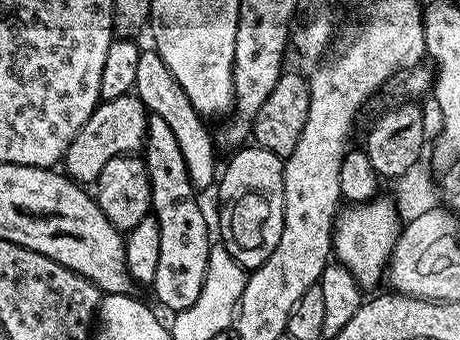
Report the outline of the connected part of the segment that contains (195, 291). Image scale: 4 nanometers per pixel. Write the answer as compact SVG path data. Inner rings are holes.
M148 116L146 153L147 174L151 177L151 208L161 231L161 255L157 259L153 292L156 299L170 311L188 309L193 307L197 295L201 295L201 283L205 283L213 237L207 234L207 217L195 198L197 190L187 174L181 146L177 144L177 138L165 119Z

